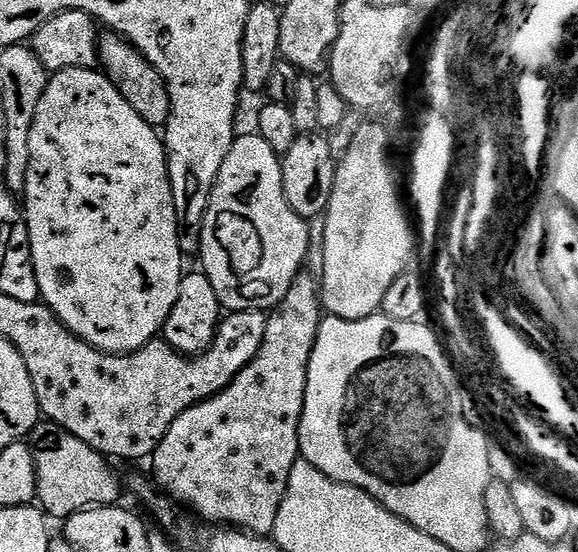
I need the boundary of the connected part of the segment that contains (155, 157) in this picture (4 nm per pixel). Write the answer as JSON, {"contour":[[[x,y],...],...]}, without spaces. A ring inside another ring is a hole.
{"contour":[[[64,69],[49,76],[46,91],[38,102],[38,115],[34,115],[34,127],[30,127],[30,171],[26,175],[22,212],[28,224],[32,262],[38,279],[43,304],[51,309],[61,323],[75,335],[104,353],[133,353],[146,343],[161,336],[174,302],[178,299],[178,287],[186,272],[186,258],[178,247],[178,223],[172,184],[168,174],[168,152],[164,149],[163,136],[114,87],[112,80],[96,69]]]}

